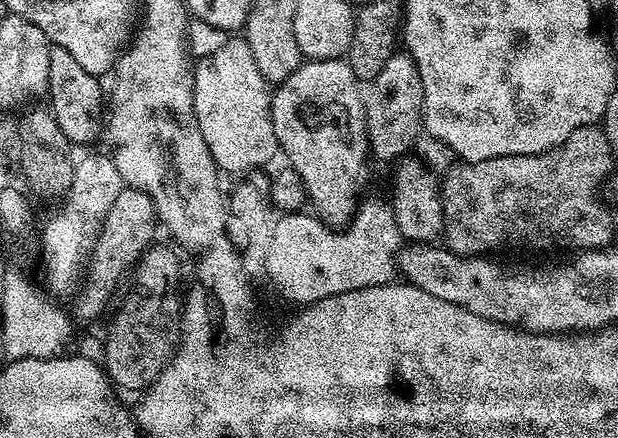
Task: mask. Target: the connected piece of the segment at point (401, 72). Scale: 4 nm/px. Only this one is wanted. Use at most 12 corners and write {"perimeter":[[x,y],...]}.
{"perimeter":[[408,53],[370,88],[371,154],[405,158],[424,127],[424,89]]}

